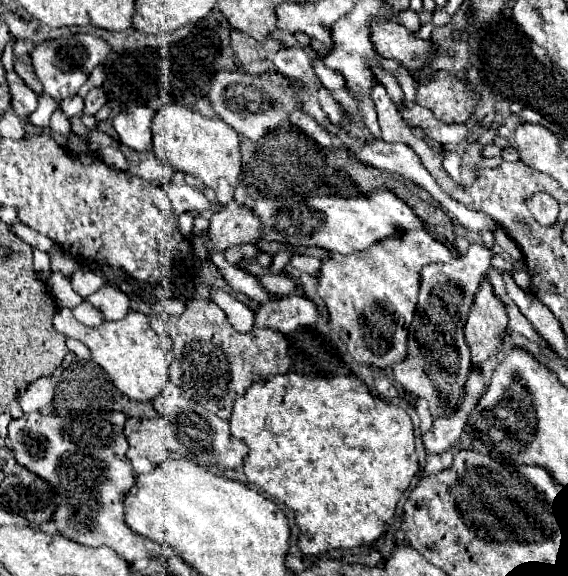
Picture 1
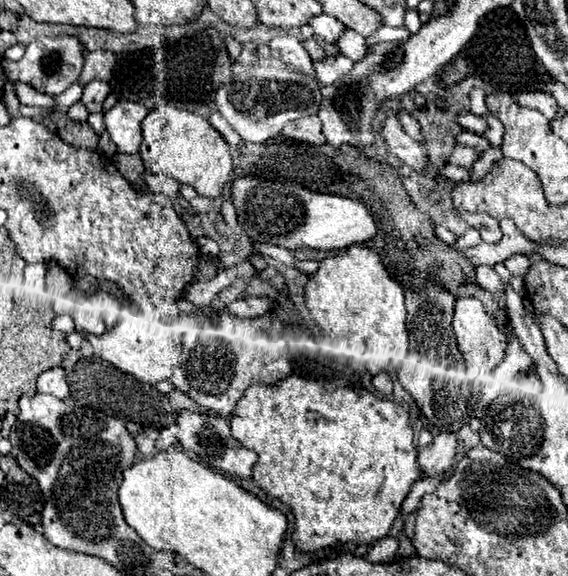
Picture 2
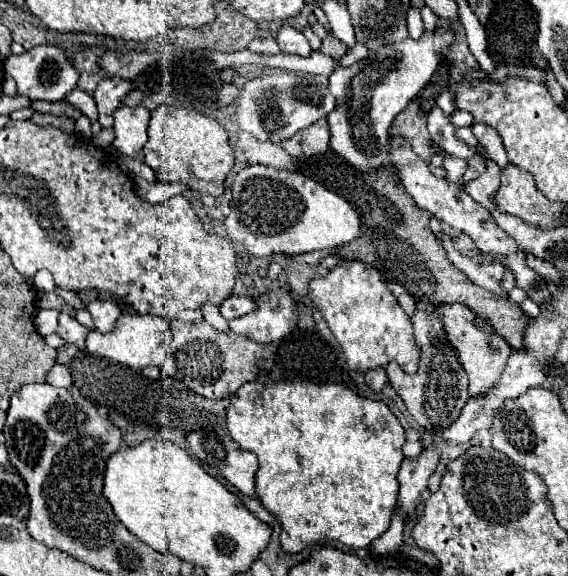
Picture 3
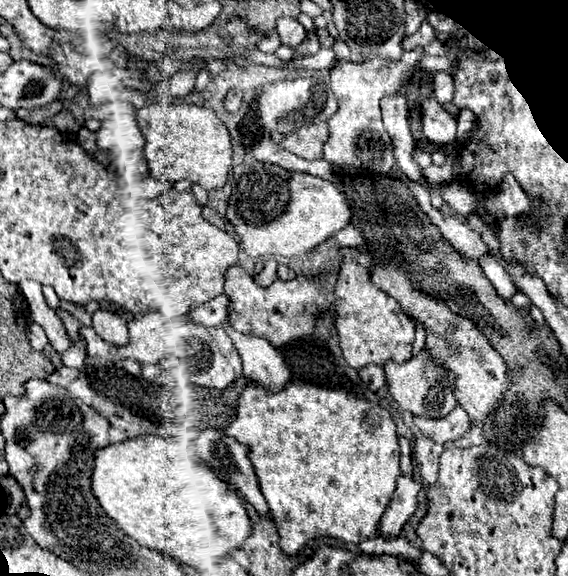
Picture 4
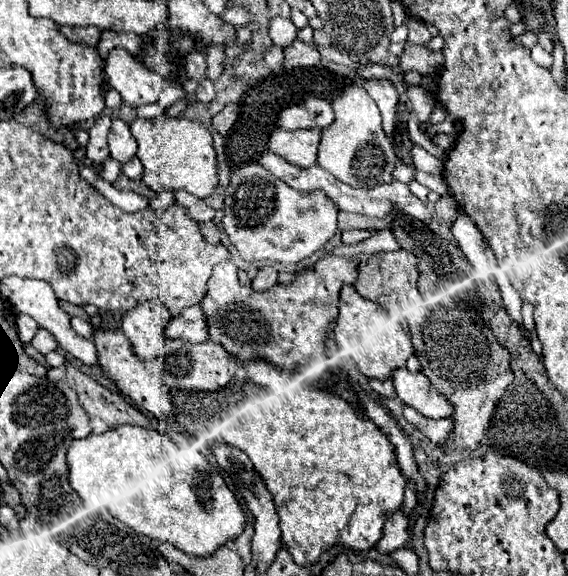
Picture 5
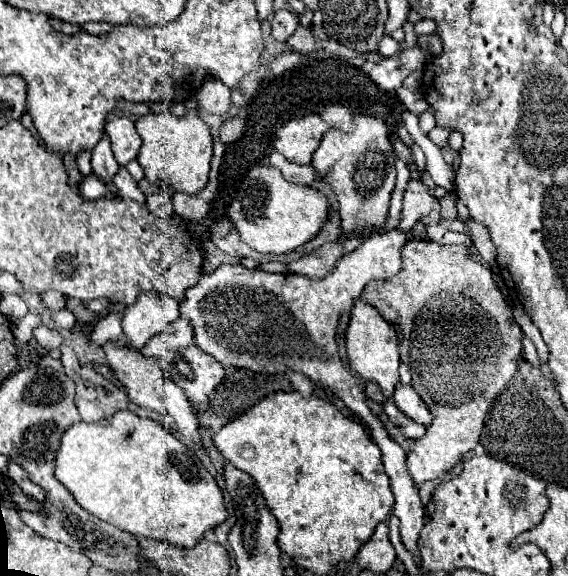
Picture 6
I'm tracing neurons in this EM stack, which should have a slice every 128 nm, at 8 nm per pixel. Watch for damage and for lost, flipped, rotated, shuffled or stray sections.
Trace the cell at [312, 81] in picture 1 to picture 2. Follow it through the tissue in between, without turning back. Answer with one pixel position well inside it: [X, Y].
[286, 49]

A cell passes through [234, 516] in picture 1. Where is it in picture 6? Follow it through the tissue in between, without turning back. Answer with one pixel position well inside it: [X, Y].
[131, 471]

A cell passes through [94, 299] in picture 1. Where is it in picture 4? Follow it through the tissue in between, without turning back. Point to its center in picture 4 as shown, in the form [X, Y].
[113, 328]

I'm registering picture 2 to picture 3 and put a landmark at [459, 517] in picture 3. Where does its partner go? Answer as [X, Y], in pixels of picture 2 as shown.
[464, 518]

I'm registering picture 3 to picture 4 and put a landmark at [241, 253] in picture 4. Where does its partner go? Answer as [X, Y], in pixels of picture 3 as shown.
[242, 257]

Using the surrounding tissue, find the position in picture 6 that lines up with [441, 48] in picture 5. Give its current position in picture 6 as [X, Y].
[446, 45]

